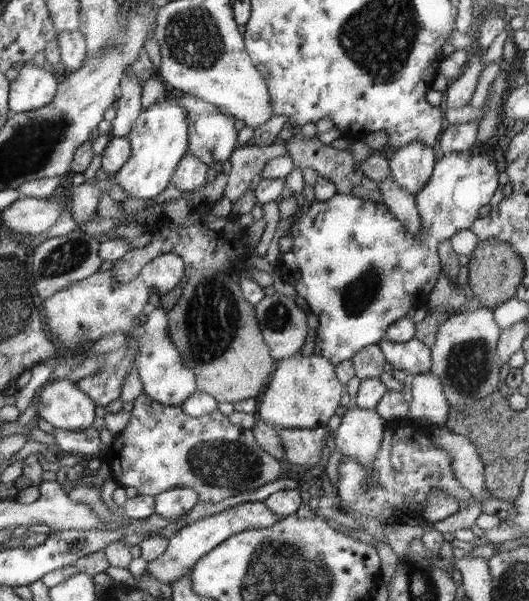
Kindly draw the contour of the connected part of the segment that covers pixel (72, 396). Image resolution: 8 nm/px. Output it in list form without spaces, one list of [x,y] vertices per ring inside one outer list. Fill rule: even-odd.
[[[52,379],[35,396],[37,415],[63,430],[87,430],[95,420],[95,401],[68,379]]]

